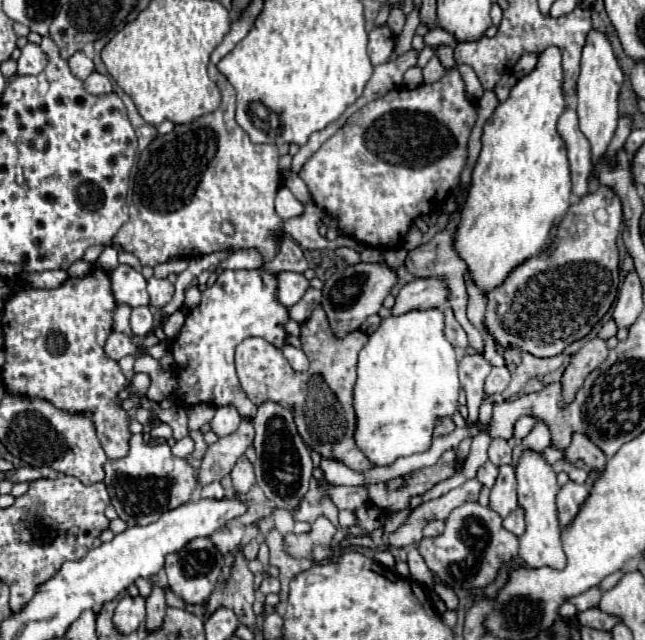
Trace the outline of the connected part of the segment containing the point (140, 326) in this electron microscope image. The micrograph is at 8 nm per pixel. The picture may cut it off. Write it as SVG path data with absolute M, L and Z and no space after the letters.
M136 307L132 309L132 317L130 317L130 327L132 327L132 333L134 335L146 335L152 331L154 327L154 317L150 313L148 307Z

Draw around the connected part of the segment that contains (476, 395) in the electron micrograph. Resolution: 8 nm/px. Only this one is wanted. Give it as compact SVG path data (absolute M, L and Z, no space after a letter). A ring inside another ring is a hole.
M478 353L466 355L458 363L460 385L466 391L468 421L478 419L478 409L480 409L482 397L484 397L484 379L488 377L488 373L490 373L490 363Z

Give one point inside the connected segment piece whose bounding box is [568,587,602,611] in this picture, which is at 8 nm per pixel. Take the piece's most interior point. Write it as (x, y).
(591, 599)

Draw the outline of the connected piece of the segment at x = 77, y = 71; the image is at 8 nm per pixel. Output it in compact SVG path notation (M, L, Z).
M82 51L74 53L74 55L68 59L68 63L70 63L72 73L74 73L78 79L82 79L82 81L94 71L94 63L92 63L92 59L88 59Z

